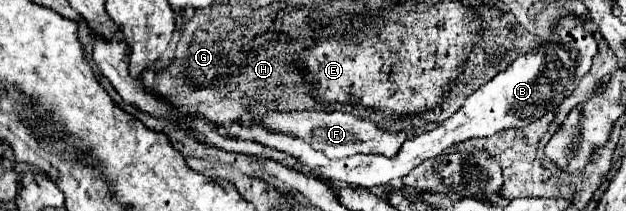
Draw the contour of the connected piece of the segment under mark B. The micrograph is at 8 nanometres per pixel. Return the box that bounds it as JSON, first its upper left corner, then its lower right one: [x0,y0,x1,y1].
[216,16,596,186]

